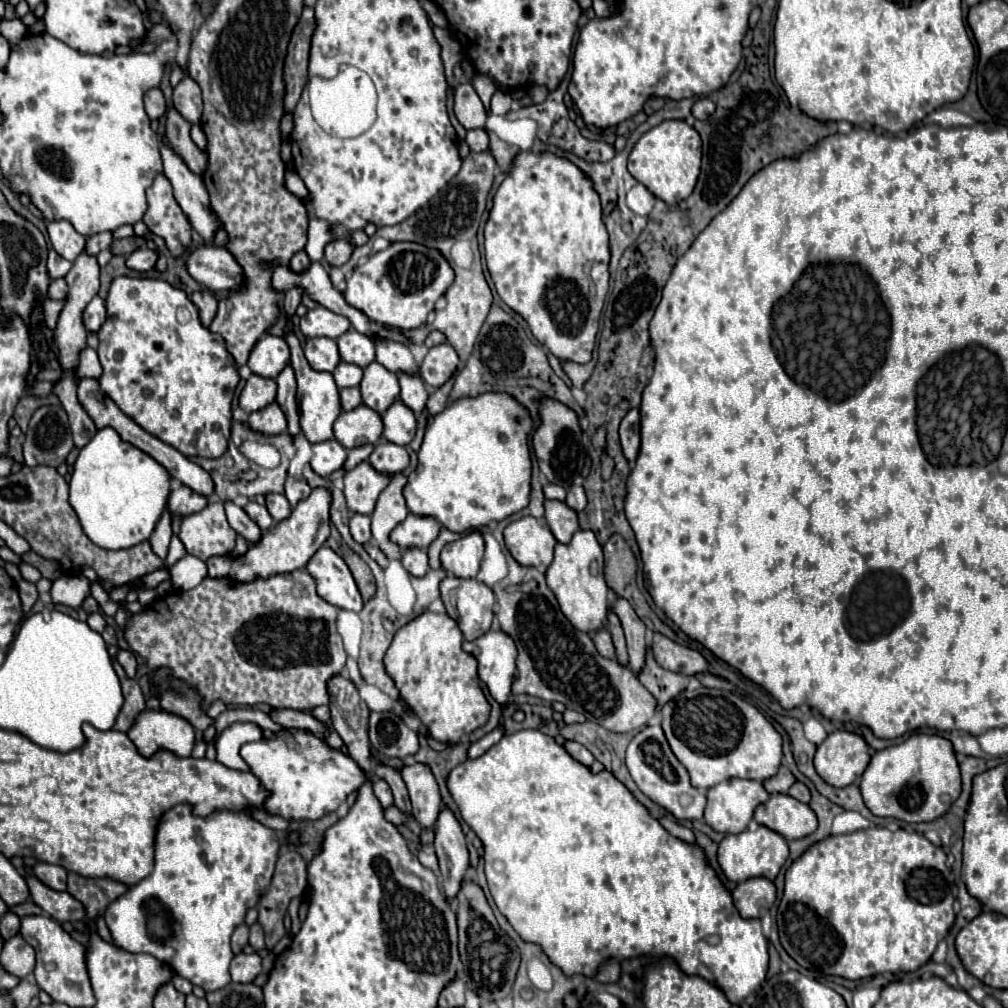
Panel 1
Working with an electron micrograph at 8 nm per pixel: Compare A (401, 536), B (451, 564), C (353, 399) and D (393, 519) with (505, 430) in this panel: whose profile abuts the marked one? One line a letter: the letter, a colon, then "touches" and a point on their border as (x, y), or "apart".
A: touches (427, 516)
B: touches (471, 530)
C: apart
D: touches (404, 496)

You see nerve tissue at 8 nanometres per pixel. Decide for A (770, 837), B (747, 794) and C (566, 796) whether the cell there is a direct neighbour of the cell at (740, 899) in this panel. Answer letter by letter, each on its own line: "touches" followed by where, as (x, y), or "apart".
A: touches (756, 877)
B: apart
C: touches (738, 910)

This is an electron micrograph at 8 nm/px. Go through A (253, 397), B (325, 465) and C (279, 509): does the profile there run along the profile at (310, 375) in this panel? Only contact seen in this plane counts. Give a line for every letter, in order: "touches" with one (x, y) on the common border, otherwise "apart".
A: apart
B: touches (323, 441)
C: apart

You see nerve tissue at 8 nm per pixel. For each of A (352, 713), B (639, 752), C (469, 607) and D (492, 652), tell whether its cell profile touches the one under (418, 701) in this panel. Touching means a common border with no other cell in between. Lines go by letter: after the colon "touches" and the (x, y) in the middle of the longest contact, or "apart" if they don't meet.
A: apart
B: apart
C: touches (457, 624)
D: touches (475, 662)

